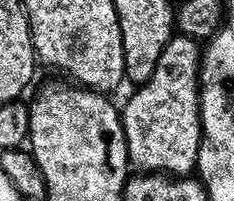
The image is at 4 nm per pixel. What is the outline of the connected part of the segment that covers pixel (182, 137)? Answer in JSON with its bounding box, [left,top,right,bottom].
[120,33,201,177]

